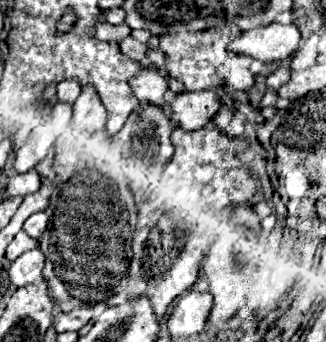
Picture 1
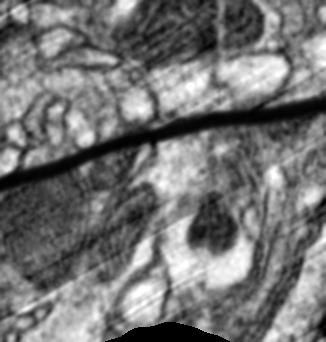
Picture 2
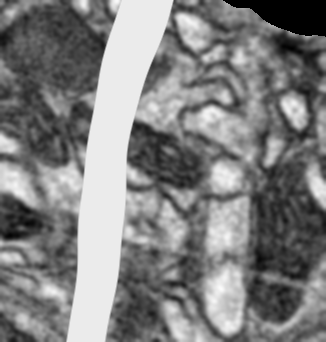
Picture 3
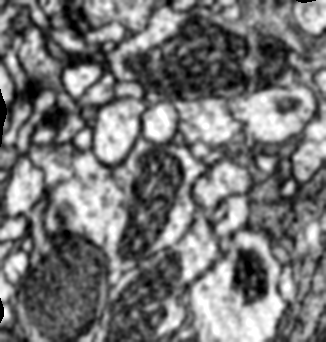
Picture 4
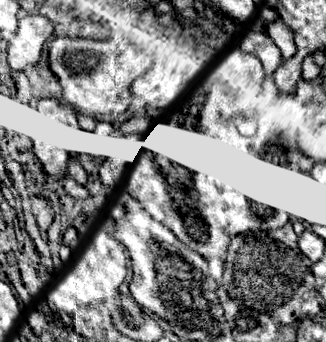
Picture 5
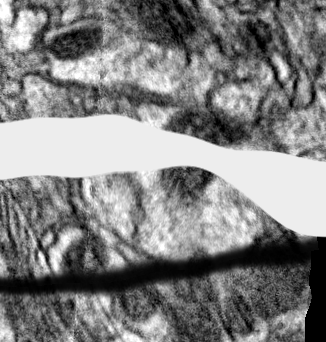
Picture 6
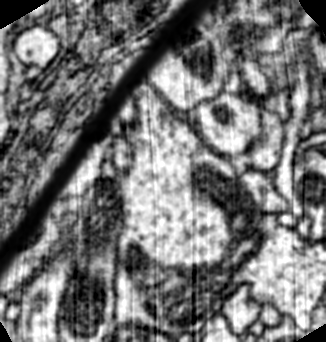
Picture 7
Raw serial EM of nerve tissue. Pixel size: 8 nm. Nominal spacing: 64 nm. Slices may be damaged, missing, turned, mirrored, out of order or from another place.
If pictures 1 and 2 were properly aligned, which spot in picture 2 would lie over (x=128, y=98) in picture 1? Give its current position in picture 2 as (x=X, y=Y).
(x=116, y=123)

